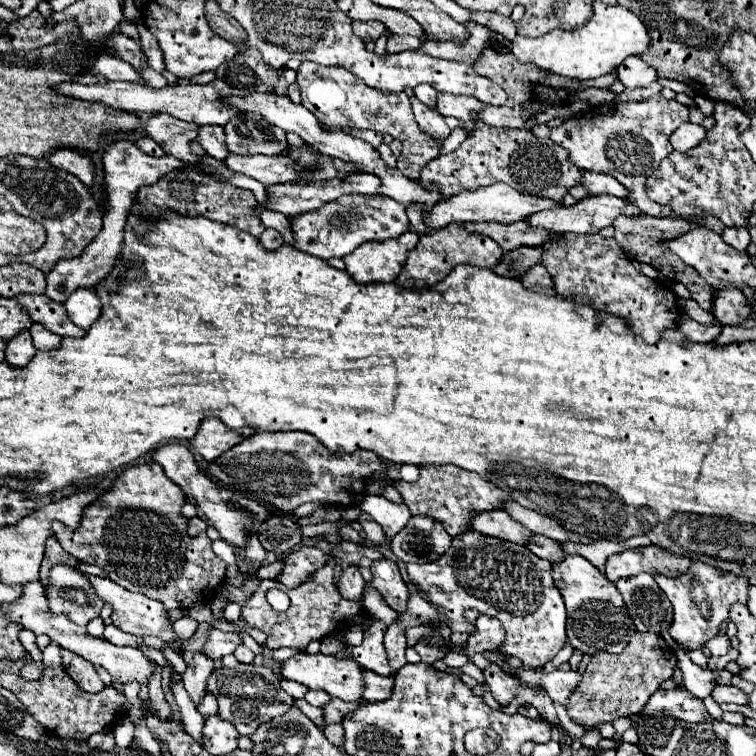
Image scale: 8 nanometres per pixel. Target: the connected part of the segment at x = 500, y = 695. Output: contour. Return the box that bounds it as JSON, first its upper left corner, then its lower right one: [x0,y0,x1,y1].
[483,665,519,705]

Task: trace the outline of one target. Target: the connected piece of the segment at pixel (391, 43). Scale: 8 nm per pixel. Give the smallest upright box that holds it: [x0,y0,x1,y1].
[387,35,423,53]

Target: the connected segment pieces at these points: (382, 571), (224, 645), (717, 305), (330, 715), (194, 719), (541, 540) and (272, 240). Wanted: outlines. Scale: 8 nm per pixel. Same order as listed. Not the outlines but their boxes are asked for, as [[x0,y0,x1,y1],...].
[[371,559,409,613],[207,629,241,661],[713,287,753,325],[325,699,359,723],[173,681,205,741],[527,535,563,563],[259,229,283,251]]

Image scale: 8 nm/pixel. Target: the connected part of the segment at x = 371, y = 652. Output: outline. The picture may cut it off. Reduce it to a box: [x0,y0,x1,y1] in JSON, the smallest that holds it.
[329,621,391,677]

